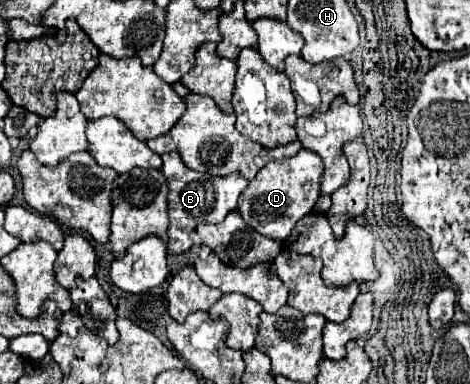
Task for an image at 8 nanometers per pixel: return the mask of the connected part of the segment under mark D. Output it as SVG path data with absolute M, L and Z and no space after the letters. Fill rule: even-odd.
M300 150L296 156L286 160L268 162L256 178L248 184L248 188L238 198L238 212L244 222L256 230L258 234L286 242L292 228L300 218L314 210L316 200L320 198L320 174L322 174L320 156L310 150Z

